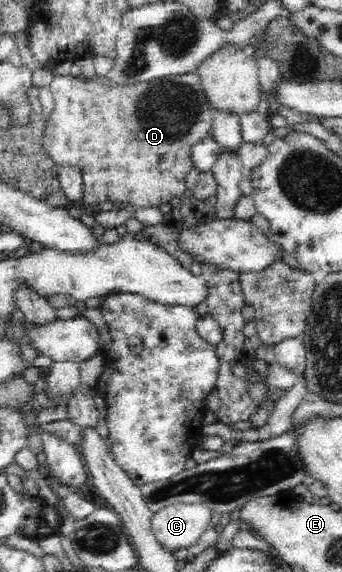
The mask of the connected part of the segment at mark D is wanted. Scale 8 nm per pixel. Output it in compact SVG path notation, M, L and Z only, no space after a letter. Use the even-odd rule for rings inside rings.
M197 72L155 78L131 86L107 85L105 76L85 81L83 77L55 75L49 85L54 108L45 126L43 145L61 166L79 165L83 171L83 202L125 202L134 208L158 208L183 197L185 178L193 167L193 146L210 135L212 106Z

